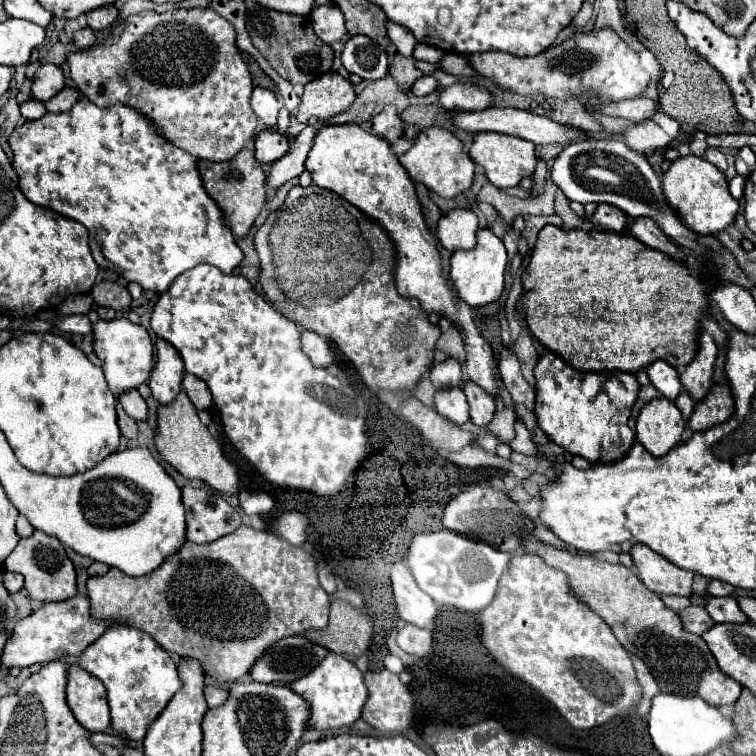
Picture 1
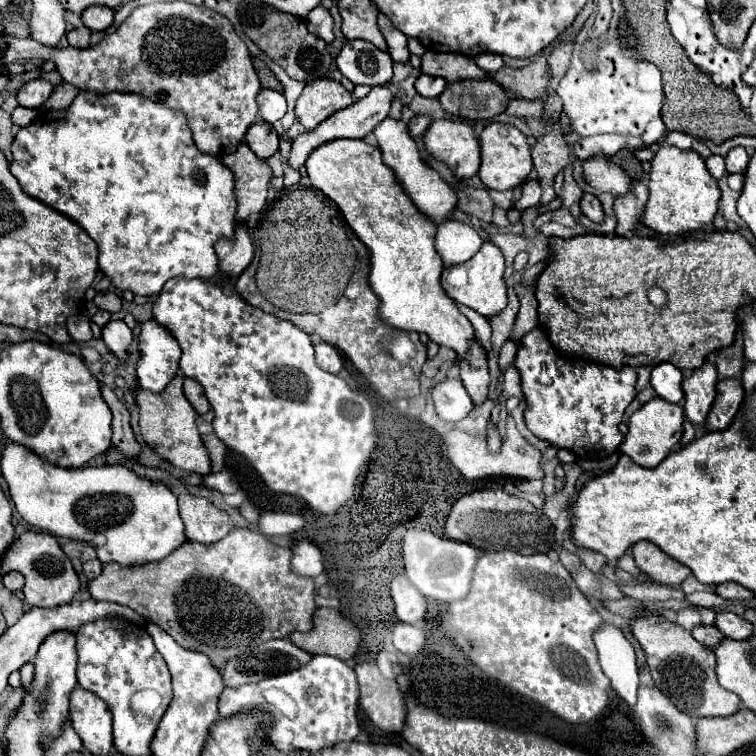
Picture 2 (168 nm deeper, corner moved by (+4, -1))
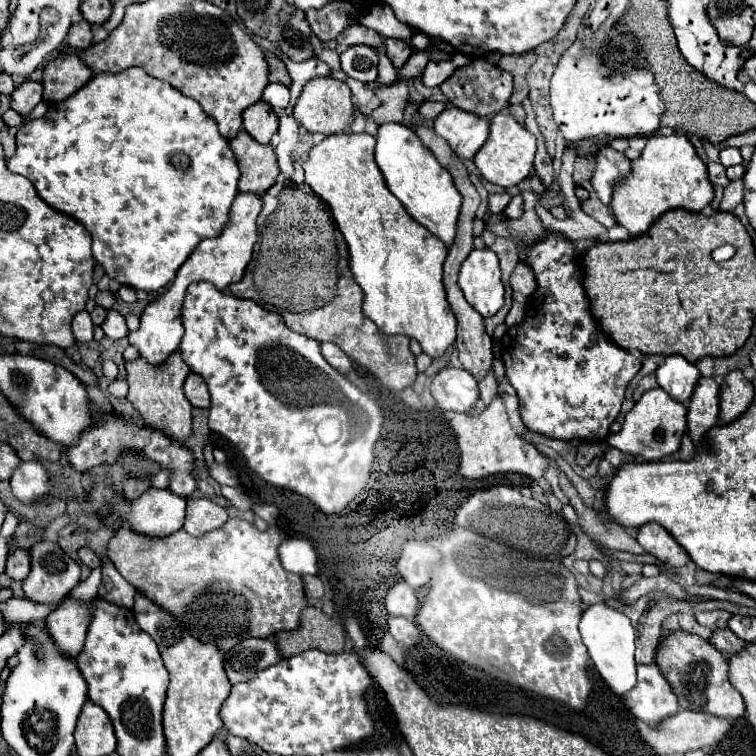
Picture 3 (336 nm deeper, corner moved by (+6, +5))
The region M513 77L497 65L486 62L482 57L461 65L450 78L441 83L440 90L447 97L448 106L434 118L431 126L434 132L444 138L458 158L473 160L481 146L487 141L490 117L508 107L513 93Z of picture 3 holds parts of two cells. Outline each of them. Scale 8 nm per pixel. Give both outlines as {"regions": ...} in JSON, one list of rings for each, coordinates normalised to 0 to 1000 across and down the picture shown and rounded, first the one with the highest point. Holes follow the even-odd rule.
{"regions":[[[[638,75],[624,78],[620,85],[610,86],[595,103],[583,110],[582,119],[591,128],[593,138],[630,153],[643,156],[667,147],[679,123],[679,102],[657,86],[643,82]]],[[[593,139],[569,165],[607,210],[626,212],[644,187],[648,157]]]]}

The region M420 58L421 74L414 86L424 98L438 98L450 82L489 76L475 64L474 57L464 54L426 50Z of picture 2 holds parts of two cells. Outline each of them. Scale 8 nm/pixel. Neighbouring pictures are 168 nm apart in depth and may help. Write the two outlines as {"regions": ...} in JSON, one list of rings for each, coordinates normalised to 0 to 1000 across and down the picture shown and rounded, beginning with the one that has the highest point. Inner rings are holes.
{"regions":[[[[563,66],[557,77],[557,97],[583,102],[591,110],[619,104],[640,104],[643,98],[631,85],[627,75],[599,69],[573,69]]],[[[556,98],[549,107],[550,122],[561,130],[579,130],[590,116],[591,106],[583,102],[566,101],[566,98]]]]}

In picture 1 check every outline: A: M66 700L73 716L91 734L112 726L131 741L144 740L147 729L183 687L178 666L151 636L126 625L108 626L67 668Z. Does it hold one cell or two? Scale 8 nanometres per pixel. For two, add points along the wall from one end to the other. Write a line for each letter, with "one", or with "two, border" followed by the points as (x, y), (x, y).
A: two, border (74, 661), (91, 672), (102, 683), (105, 689), (110, 724)

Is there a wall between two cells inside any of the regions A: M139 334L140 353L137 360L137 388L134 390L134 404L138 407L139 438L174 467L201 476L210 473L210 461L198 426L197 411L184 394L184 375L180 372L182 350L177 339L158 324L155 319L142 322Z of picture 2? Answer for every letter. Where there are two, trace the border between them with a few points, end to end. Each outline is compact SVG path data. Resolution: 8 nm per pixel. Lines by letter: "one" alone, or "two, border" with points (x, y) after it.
A: two, border (179, 372), (161, 391), (150, 391), (143, 387), (137, 388)

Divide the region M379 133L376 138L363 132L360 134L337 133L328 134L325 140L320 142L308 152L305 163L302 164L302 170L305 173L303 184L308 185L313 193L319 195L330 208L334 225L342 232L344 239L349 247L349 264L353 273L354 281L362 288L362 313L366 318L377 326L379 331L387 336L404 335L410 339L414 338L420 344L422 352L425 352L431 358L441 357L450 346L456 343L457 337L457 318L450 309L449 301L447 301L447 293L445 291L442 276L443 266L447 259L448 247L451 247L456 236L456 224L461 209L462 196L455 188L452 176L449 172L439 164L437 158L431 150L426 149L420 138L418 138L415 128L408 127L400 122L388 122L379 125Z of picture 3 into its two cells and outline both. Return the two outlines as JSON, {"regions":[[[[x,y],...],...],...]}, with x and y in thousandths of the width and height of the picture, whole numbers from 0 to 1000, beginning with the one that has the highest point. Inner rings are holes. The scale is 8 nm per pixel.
{"regions":[[[[513,161],[503,164],[500,171],[496,213],[509,234],[512,249],[536,272],[546,290],[582,315],[589,325],[597,327],[611,269],[611,259],[602,249],[598,233],[581,217],[573,201],[563,197],[546,167]]],[[[480,175],[476,177],[434,177],[407,201],[399,225],[403,229],[401,243],[422,258],[437,275],[442,298],[452,307],[462,327],[462,349],[468,372],[479,381],[479,414],[512,444],[534,443],[548,447],[558,466],[570,474],[583,472],[595,458],[603,454],[604,421],[591,398],[585,365],[591,343],[593,327],[554,296],[538,280],[536,272],[512,249],[509,234],[496,213],[497,183]]]]}

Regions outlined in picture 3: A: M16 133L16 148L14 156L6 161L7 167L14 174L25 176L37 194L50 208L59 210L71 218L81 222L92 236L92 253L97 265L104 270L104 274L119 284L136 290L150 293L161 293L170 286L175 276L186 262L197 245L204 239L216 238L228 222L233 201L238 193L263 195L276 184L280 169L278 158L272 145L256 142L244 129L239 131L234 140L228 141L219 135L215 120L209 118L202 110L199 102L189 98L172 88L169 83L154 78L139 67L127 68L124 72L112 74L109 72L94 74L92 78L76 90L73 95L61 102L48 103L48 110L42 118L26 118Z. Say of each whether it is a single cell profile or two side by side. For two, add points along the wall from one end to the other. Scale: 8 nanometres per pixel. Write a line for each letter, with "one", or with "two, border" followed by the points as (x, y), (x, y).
A: two, border (229, 141), (229, 148), (239, 170), (238, 192)

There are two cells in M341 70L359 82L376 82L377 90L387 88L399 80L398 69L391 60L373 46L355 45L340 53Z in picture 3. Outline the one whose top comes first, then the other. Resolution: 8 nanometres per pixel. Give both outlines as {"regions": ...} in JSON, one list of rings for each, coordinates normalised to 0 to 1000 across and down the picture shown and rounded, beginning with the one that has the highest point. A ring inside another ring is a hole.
{"regions":[[[[470,60],[450,70],[451,93],[475,108],[497,108],[501,94],[503,66],[493,61]]],[[[501,67],[501,94],[497,111],[500,112],[499,119],[512,116],[521,111],[522,107],[528,106],[526,91],[520,89],[517,79],[507,70]]]]}

